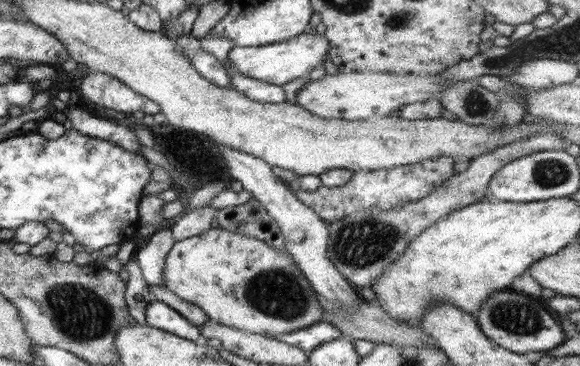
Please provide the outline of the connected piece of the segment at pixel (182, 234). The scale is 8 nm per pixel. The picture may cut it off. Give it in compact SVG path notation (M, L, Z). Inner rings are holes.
M212 206L190 210L170 227L175 241L182 241L208 231L211 228L210 223L216 219L217 213L218 210Z

